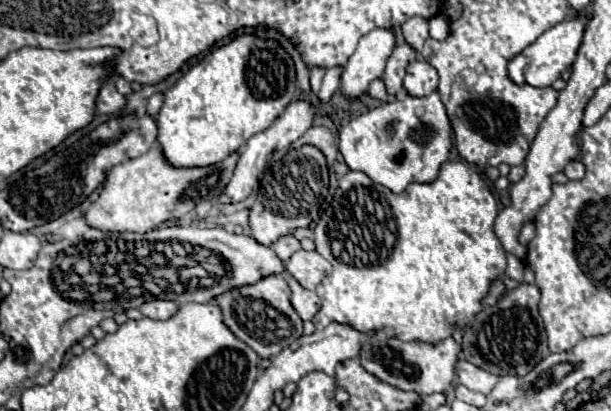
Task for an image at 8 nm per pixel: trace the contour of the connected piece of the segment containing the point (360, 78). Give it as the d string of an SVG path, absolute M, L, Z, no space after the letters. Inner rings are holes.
M374 29L360 39L356 51L342 71L340 91L346 99L354 101L368 91L370 81L382 75L386 59L390 57L394 45L394 33L386 29Z

